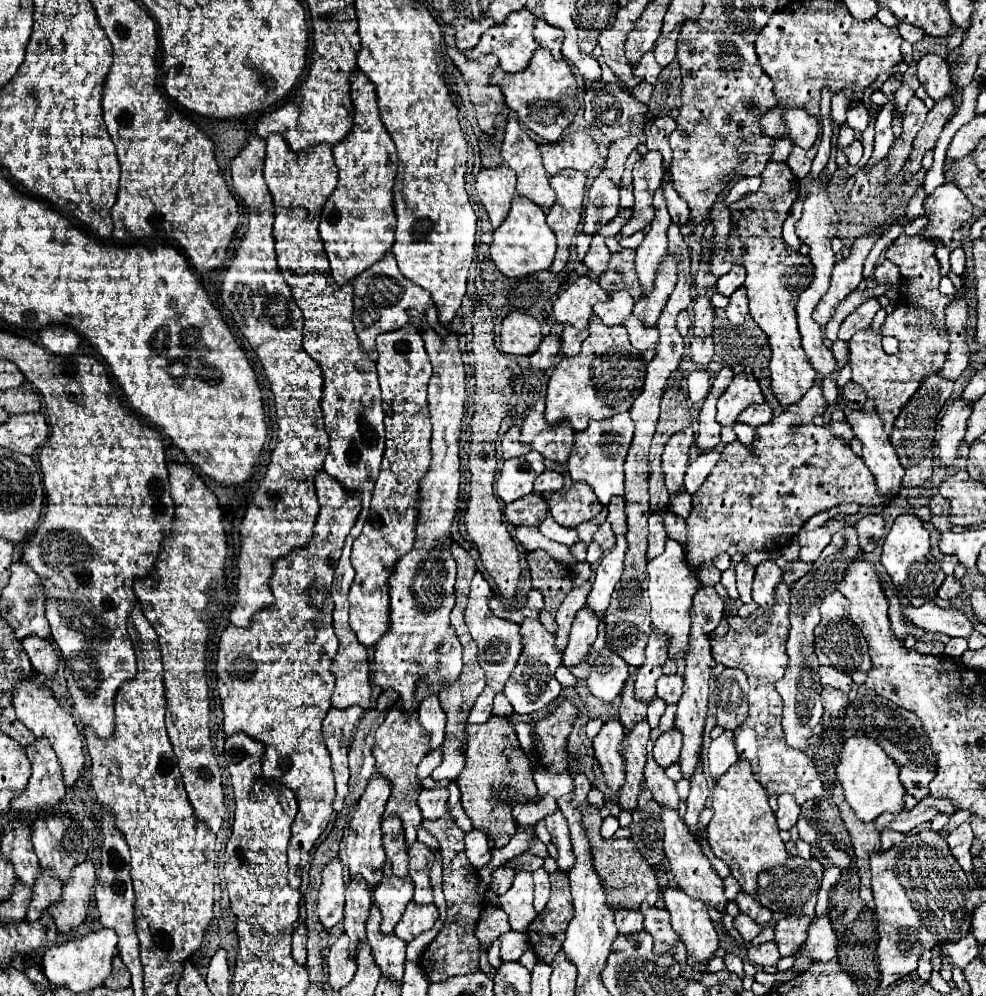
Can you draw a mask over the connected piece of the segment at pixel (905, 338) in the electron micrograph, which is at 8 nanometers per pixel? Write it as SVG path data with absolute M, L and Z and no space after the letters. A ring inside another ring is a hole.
M904 234L894 240L890 244L890 248L884 252L884 256L894 262L898 268L900 268L900 288L898 288L898 302L902 306L896 306L894 312L890 312L882 324L882 330L880 334L872 334L870 330L862 330L862 332L856 332L852 338L850 338L850 370L852 370L852 380L862 384L868 398L874 398L876 400L876 410L880 412L880 418L884 422L884 428L888 432L888 436L892 434L892 428L894 428L894 420L898 418L900 410L906 406L906 402L914 396L914 392L920 388L922 380L926 376L932 376L932 374L938 374L948 358L948 350L950 350L950 342L948 342L948 328L944 324L944 310L948 304L952 304L956 300L956 294L952 296L944 296L938 292L938 282L940 282L940 264L934 256L936 252L936 244L934 242L928 242L920 236L912 236L912 238L906 238ZM884 336L894 336L898 342L900 342L900 352L890 356L882 350L882 338Z

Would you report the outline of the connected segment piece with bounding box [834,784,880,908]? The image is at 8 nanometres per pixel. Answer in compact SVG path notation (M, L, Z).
M840 784L834 786L834 802L840 808L842 820L844 820L846 828L852 836L852 844L854 844L854 852L856 852L856 866L858 866L858 874L862 878L860 896L870 908L874 908L872 890L870 890L870 862L868 862L868 856L870 856L870 852L880 850L880 834L878 834L874 822L864 824L864 822L858 820L858 816L854 814L854 810L850 808L850 804L844 798L844 792L842 792Z

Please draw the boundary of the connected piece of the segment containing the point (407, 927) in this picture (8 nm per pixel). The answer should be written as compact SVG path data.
M410 902L410 904L406 906L404 916L402 916L400 922L396 924L394 934L396 934L398 938L402 938L404 942L410 942L410 940L414 940L418 934L430 930L436 920L438 920L438 908L436 908L434 904L420 906L420 904Z

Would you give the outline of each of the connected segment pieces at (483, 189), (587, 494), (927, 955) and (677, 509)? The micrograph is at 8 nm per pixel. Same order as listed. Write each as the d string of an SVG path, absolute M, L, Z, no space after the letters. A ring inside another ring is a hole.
M508 166L484 168L476 176L476 192L492 226L498 228L510 212L510 202L516 192L516 172Z
M572 484L566 492L550 494L548 508L560 526L576 528L578 524L592 520L602 510L602 504L588 484Z
M925 950L922 952L922 956L920 956L920 960L918 960L918 968L916 968L916 972L918 972L918 976L922 978L922 980L930 980L931 972L932 972L932 964L930 964L930 958L932 958L932 952L930 950Z
M686 490L678 492L678 496L672 496L668 502L668 512L682 516L682 518L686 518L690 514L690 508L692 508L692 496Z

